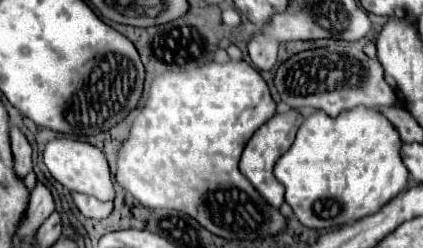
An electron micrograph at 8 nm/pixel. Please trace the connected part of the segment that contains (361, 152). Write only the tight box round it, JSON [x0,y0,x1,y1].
[275,107,407,229]

